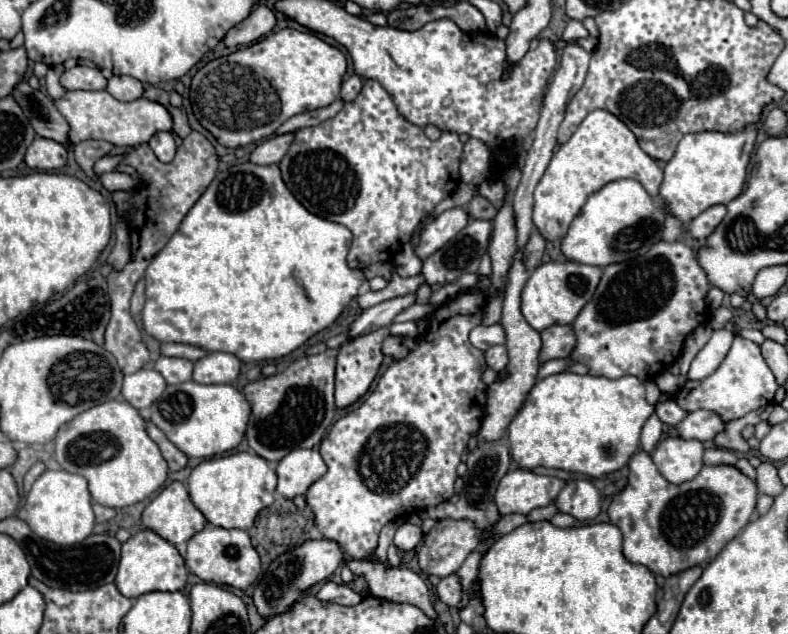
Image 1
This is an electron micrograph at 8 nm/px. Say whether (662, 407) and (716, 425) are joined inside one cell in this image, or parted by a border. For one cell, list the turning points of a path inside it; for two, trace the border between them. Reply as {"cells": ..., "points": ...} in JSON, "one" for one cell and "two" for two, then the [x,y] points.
{"cells":"two","points":[[675,427],[677,424],[679,424],[681,420],[683,420],[683,418],[688,413]]}

